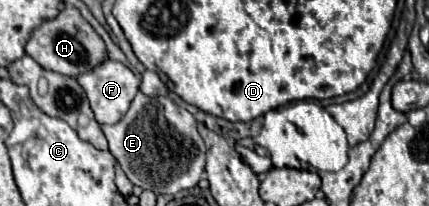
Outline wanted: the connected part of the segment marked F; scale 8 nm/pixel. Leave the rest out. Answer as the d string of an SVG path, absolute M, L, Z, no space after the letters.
M104 61L90 73L80 75L78 83L86 91L100 125L118 123L140 87L140 79L118 61Z

